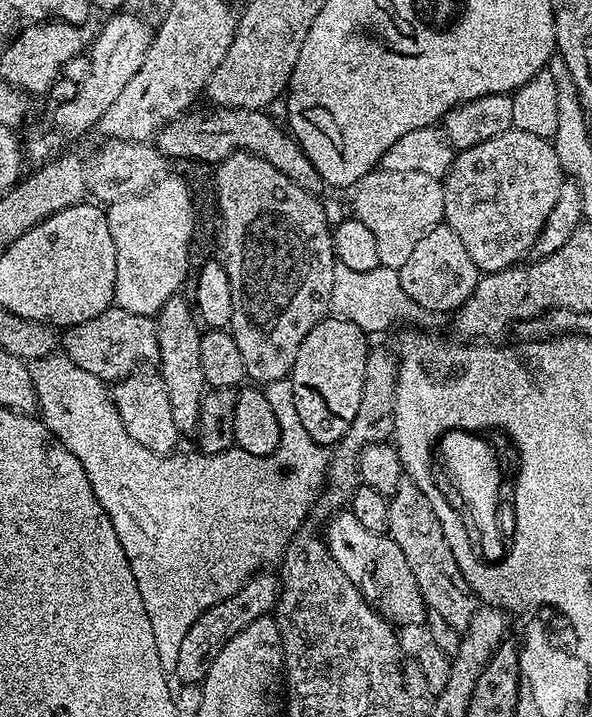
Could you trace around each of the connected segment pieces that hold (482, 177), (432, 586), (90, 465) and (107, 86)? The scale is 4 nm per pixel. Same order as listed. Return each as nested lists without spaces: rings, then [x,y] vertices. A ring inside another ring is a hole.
[[[513,127],[508,132],[498,134],[498,138],[486,138],[486,142],[478,146],[457,151],[442,183],[444,219],[454,234],[462,238],[466,254],[474,258],[481,273],[487,274],[519,265],[529,255],[529,241],[542,230],[542,226],[546,226],[546,218],[550,218],[566,183],[566,173],[547,139]]]
[[[401,482],[396,488],[396,493],[390,497],[387,535],[392,537],[398,550],[402,550],[402,554],[406,554],[406,562],[410,562],[414,582],[418,582],[427,611],[438,614],[454,628],[461,630],[468,628],[478,607],[478,597],[466,582],[466,578],[450,550],[450,542],[446,542],[446,538],[442,534],[442,526],[438,522],[434,510],[430,510],[430,502],[426,502],[426,494],[422,494],[422,490],[418,490],[416,484]]]
[[[63,354],[43,356],[31,361],[30,367],[39,408],[39,419],[44,421],[44,425],[52,431],[53,436],[60,439],[62,446],[66,446],[66,450],[70,450],[70,454],[74,454],[74,458],[78,458],[78,462],[82,462],[82,470],[86,470],[86,474],[90,478],[90,486],[94,490],[102,510],[110,518],[110,522],[114,526],[114,534],[118,534],[118,542],[122,542],[122,550],[126,550],[130,570],[134,570],[134,582],[138,582],[138,594],[142,594],[142,606],[146,606],[146,615],[150,617],[150,627],[154,630],[154,642],[158,645],[158,658],[165,670],[175,669],[178,662],[178,650],[182,650],[182,638],[186,638],[190,629],[197,627],[200,615],[216,604],[222,604],[231,596],[237,595],[243,589],[244,583],[257,570],[275,565],[283,560],[286,546],[292,541],[292,537],[301,531],[303,524],[300,523],[308,514],[308,507],[312,504],[312,495],[315,494],[316,488],[320,487],[321,489],[325,485],[329,453],[326,451],[325,445],[316,444],[314,438],[310,438],[310,434],[306,434],[306,426],[302,426],[301,420],[298,419],[298,410],[294,410],[290,404],[284,404],[284,407],[278,404],[274,406],[274,410],[280,423],[280,445],[268,456],[255,456],[235,446],[218,454],[159,456],[157,452],[146,450],[146,446],[134,442],[134,438],[130,438],[130,434],[126,434],[126,426],[118,414],[116,405],[112,403],[109,385],[105,381],[99,380],[94,374],[90,374],[90,370],[82,370],[82,366],[78,366],[70,357]]]
[[[117,11],[101,28],[96,38],[91,39],[87,57],[89,69],[84,80],[77,83],[76,93],[70,102],[57,104],[51,110],[52,124],[60,136],[78,136],[87,128],[95,129],[99,125],[102,114],[110,110],[110,102],[122,94],[122,86],[130,82],[130,78],[141,68],[145,60],[145,52],[152,41],[153,27],[141,15],[131,12]]]

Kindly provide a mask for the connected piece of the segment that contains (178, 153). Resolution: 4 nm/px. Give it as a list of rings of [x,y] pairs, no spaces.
[[[223,106],[217,107],[215,110],[216,112],[196,112],[193,111],[191,114],[183,114],[177,116],[175,120],[169,121],[168,124],[164,125],[163,128],[160,129],[159,132],[156,133],[154,137],[154,146],[160,151],[161,156],[165,158],[171,158],[173,156],[177,162],[183,162],[185,160],[204,160],[207,164],[211,164],[213,166],[220,163],[221,160],[224,160],[231,152],[252,152],[256,156],[262,157],[263,160],[266,162],[270,162],[270,166],[274,166],[274,170],[278,170],[282,174],[286,174],[286,178],[290,178],[293,182],[295,182],[298,186],[302,186],[302,190],[306,190],[307,192],[311,192],[313,194],[320,194],[320,191],[326,188],[323,178],[320,177],[318,174],[318,170],[314,170],[314,166],[310,162],[310,158],[308,157],[305,145],[300,145],[301,142],[295,135],[292,134],[291,131],[285,130],[283,132],[282,129],[279,128],[278,125],[275,124],[274,121],[271,120],[270,117],[267,115],[269,114],[267,111],[264,110],[249,110],[246,108],[226,108]]]

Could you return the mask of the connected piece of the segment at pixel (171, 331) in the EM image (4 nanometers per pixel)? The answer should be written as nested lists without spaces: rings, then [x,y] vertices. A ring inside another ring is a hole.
[[[180,294],[171,296],[154,317],[158,354],[160,355],[158,375],[166,386],[166,398],[170,398],[170,414],[174,418],[177,433],[192,434],[198,426],[202,398],[206,391],[202,374],[202,350],[200,349],[202,328],[198,323],[198,316],[193,305],[189,301],[187,304],[182,297],[183,295]]]

